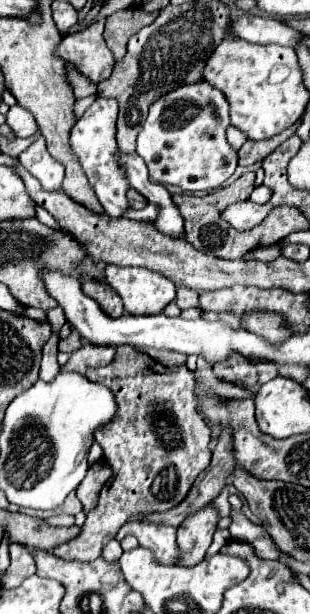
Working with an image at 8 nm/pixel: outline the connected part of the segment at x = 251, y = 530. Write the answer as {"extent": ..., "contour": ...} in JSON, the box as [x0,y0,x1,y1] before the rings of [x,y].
{"extent":[228,494,268,542],"contour":[[[230,494],[228,500],[230,506],[232,506],[232,514],[230,514],[232,524],[230,524],[228,530],[230,530],[230,534],[232,534],[234,538],[246,538],[248,542],[252,542],[252,540],[256,540],[256,538],[260,538],[260,536],[268,536],[262,526],[252,524],[252,522],[242,514],[242,510],[240,510],[240,508],[242,508],[242,500],[240,500],[238,496]]]}

